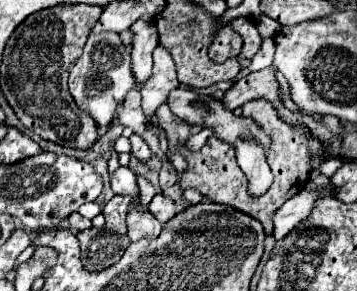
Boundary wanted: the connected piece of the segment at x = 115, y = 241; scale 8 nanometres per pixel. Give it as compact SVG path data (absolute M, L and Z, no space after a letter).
M114 195L106 205L102 215L106 217L104 229L84 229L78 233L80 249L82 249L82 263L86 269L106 269L120 261L122 253L128 247L126 237L126 211L130 205L130 197Z

